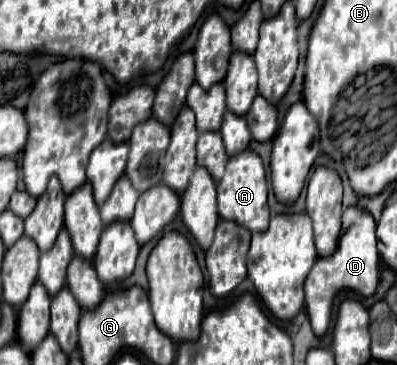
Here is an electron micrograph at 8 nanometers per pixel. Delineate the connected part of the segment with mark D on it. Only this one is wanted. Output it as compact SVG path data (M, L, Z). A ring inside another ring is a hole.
M360 213L356 215L354 225L340 237L334 255L320 257L306 279L306 285L304 285L306 313L310 317L316 337L324 337L324 333L328 331L332 321L330 315L332 315L334 297L340 291L350 289L364 297L370 297L376 293L378 279L380 279L380 255L376 249L376 221L372 219L370 213Z

